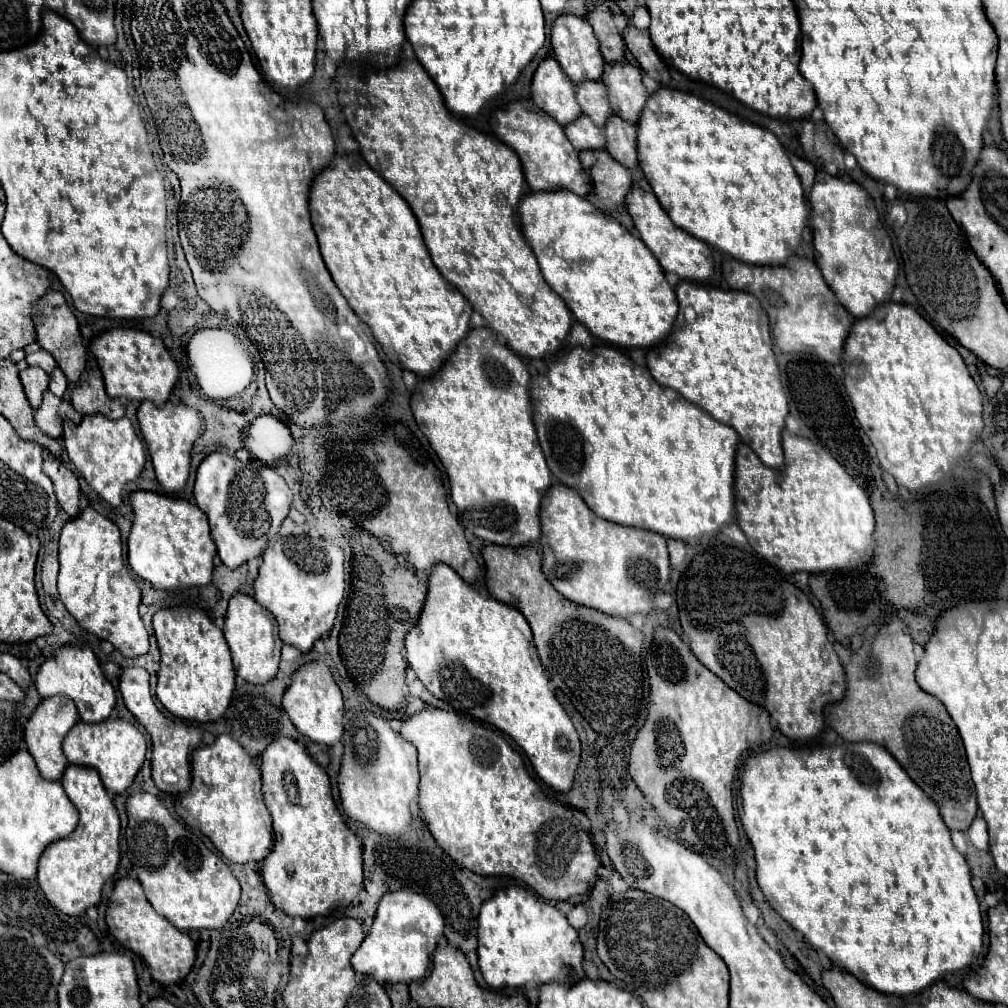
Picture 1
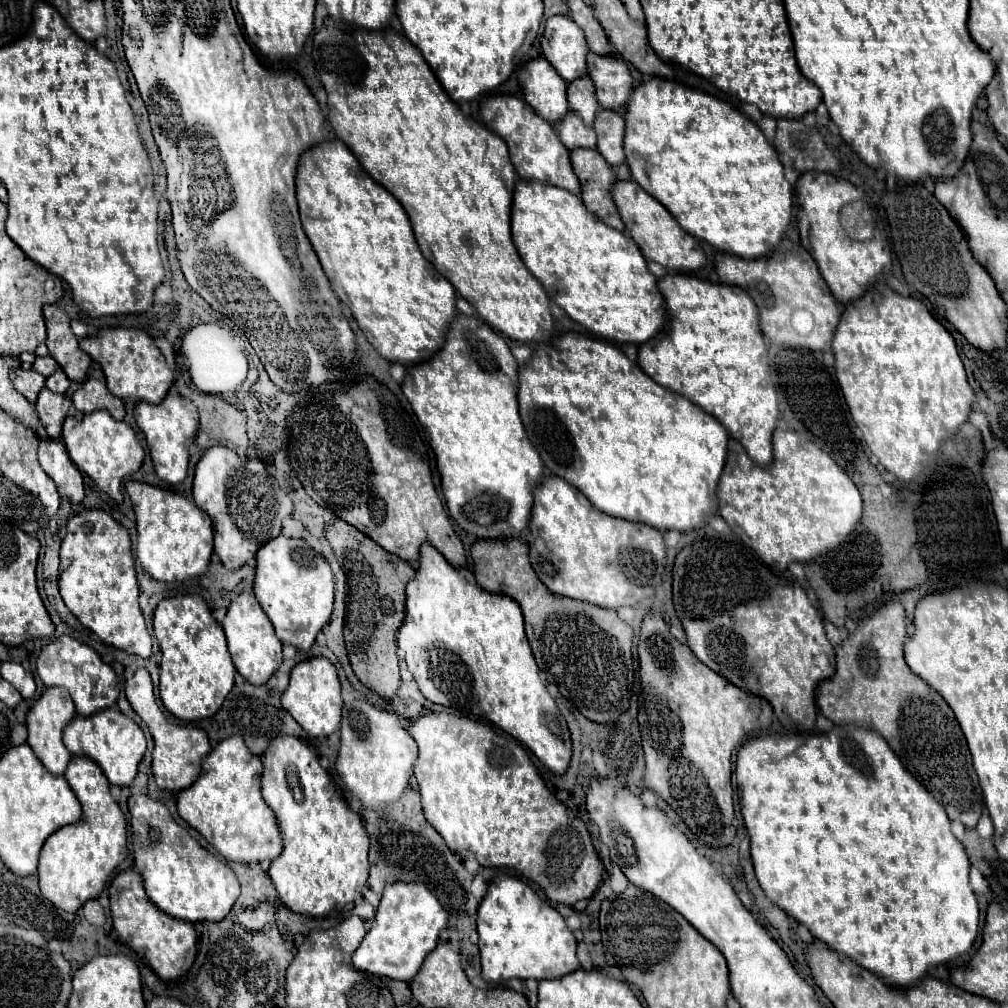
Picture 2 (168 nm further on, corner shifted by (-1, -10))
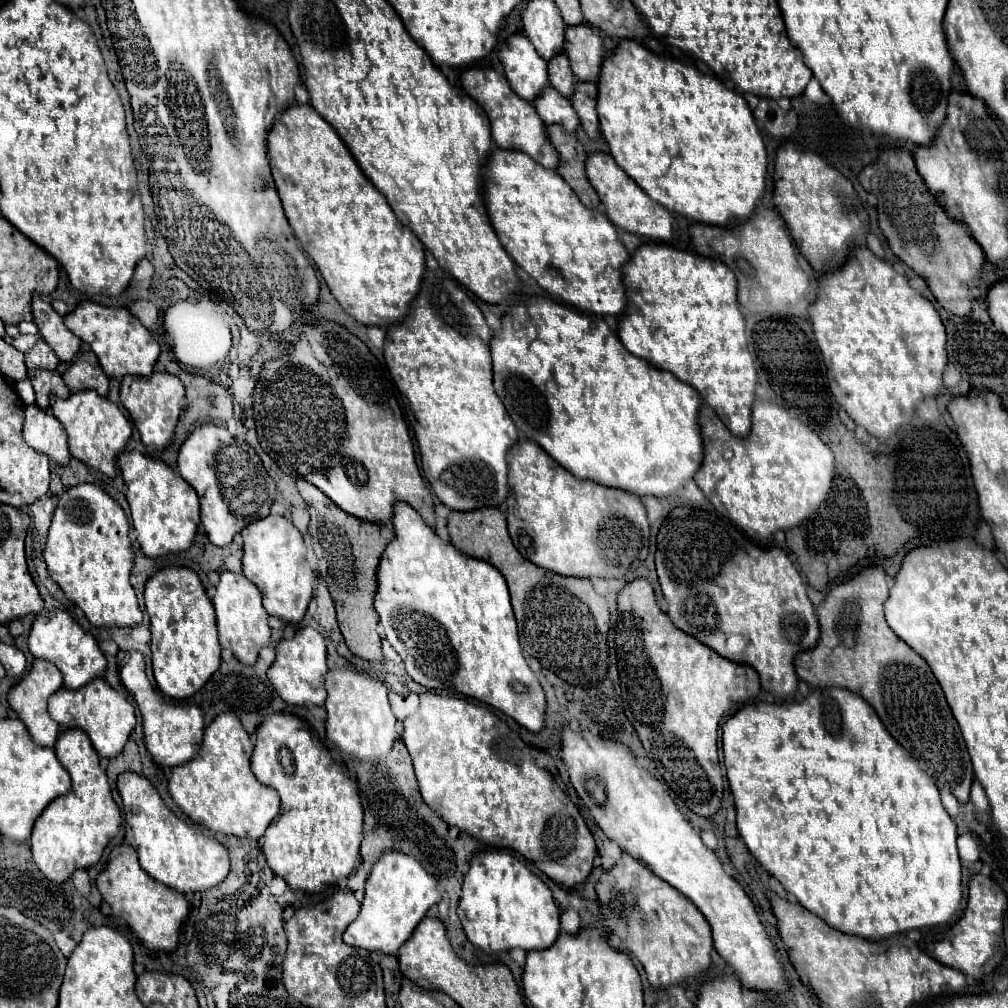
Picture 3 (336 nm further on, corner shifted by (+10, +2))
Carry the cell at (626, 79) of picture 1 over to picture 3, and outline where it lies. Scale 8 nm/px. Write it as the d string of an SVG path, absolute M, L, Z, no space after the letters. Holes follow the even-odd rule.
M567 25L567 45L563 47L567 59L571 61L571 71L577 81L595 81L599 79L601 63L605 57L603 41L597 31L583 25Z

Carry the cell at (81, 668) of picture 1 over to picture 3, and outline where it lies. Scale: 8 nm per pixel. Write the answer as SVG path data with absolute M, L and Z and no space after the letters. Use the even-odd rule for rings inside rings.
M51 609L41 615L31 625L29 633L29 651L37 659L49 659L63 673L63 685L67 689L79 689L95 677L101 677L107 667L107 659L103 657L97 641L91 633L87 633L81 625L73 621L73 617L63 609Z

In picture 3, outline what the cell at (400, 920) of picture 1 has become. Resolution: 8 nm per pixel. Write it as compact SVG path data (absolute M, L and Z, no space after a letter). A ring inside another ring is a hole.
M387 849L373 865L361 911L357 919L345 929L343 941L347 941L351 947L395 955L399 945L411 937L417 923L425 917L427 909L439 901L441 893L437 891L437 879L431 877L431 873L427 873L419 861L415 861L415 857L407 857L407 853Z

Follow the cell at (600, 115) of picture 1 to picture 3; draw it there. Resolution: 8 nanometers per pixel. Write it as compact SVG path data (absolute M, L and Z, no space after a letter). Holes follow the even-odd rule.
M563 53L559 57L551 57L547 69L549 69L549 85L553 85L563 97L569 99L573 95L573 83L575 83L569 59Z

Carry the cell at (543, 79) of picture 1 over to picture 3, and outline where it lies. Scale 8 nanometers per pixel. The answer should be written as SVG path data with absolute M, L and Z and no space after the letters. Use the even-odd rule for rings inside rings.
M511 35L507 43L499 47L499 59L511 89L515 89L519 97L533 101L547 87L547 63L537 55L525 35Z

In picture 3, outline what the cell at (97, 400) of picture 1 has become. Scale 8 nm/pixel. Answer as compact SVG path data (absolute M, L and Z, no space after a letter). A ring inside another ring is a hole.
M93 351L81 353L71 363L71 367L63 373L63 379L65 379L65 385L69 387L71 393L93 389L105 397L109 391L109 379L103 373L103 369L97 361L97 355Z

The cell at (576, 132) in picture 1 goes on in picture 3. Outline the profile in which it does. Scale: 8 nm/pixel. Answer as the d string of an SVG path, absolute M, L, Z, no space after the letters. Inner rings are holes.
M549 85L549 89L543 89L543 93L539 93L539 97L535 97L533 105L535 105L539 117L545 121L545 125L559 123L569 133L573 133L579 125L579 119L575 115L575 109L571 107L569 99L559 95L559 91L551 85Z

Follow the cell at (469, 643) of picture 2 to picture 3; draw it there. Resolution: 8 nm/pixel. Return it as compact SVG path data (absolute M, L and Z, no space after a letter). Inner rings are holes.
M403 501L395 505L393 529L395 537L383 551L377 567L375 611L379 613L385 639L401 655L407 673L427 689L459 691L501 709L533 733L541 731L545 693L521 653L515 615L503 575L491 563L467 557L455 549L453 543L443 541L435 529L431 529L419 513Z

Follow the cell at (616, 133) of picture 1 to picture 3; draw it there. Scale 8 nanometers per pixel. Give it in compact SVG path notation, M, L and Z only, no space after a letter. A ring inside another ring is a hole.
M575 81L575 93L571 95L571 105L589 137L599 135L599 117L595 111L597 103L597 85L591 85L589 81Z

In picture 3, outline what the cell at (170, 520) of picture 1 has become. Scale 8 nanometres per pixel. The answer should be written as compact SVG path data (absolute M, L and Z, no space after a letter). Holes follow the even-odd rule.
M123 451L117 461L127 483L127 501L141 551L147 557L159 557L189 549L199 523L199 499L195 489L167 463L145 457L139 451Z

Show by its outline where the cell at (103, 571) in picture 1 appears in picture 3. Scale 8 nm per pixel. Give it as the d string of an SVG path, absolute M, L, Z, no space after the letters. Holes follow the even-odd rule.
M79 483L59 497L43 557L51 579L63 589L67 599L83 609L91 625L133 627L143 621L135 589L129 583L135 559L129 541L129 521L121 505L99 485Z

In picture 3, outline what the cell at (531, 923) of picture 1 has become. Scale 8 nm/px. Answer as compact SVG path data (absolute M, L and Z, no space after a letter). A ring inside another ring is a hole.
M479 851L469 863L457 915L467 939L487 953L521 947L525 951L547 949L559 935L559 909L551 889L527 869L519 857L507 851Z

